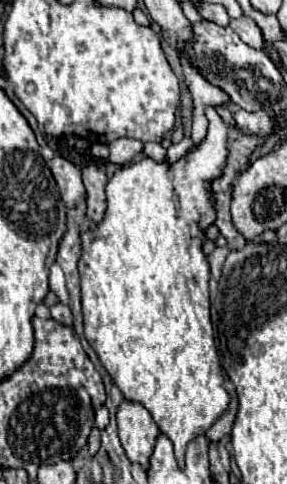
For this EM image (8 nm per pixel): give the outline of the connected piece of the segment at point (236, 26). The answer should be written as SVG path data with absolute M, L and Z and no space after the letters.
M240 16L238 20L230 20L230 28L252 48L256 50L262 50L262 32L260 28L254 24L254 20L250 20L248 16Z

